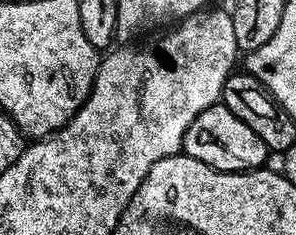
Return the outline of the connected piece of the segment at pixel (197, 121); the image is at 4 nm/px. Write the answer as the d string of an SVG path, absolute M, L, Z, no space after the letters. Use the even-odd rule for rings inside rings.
M221 102L201 110L201 114L189 122L182 151L197 158L197 162L205 162L205 166L213 166L222 172L251 172L255 168L264 167L268 163L267 156L269 157L265 142L261 142L255 131L245 126L245 122L241 122L241 118L237 118L237 114L233 114L233 110Z

